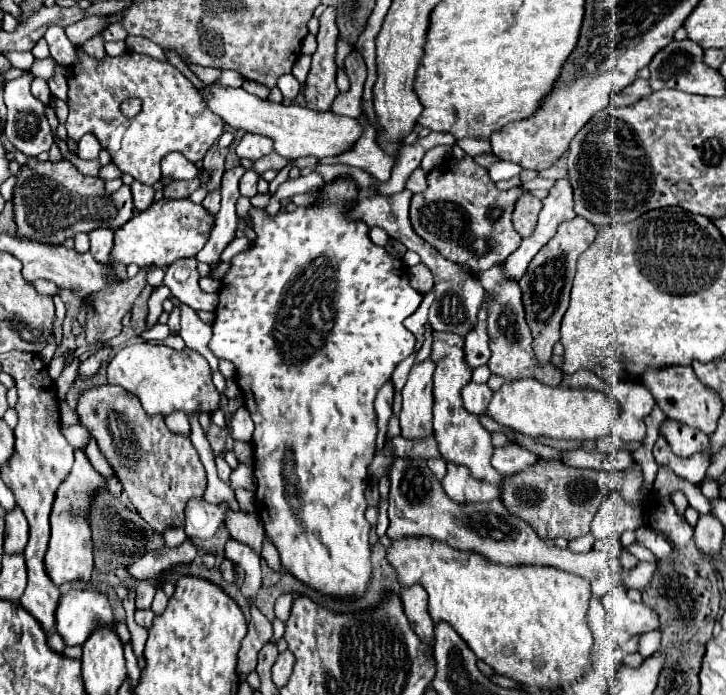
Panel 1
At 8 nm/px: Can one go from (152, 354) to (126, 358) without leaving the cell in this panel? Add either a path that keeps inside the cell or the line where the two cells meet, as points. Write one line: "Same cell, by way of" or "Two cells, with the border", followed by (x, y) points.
Same cell, by way of (125, 363)

